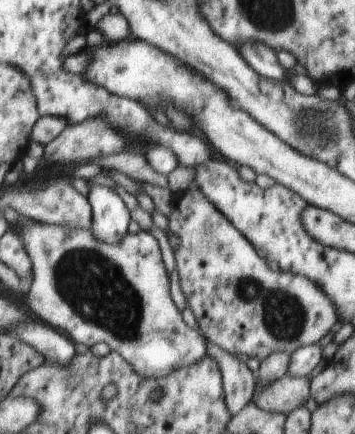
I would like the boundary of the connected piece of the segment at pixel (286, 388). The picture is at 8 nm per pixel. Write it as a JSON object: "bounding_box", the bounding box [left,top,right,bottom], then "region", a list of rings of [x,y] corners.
{"bounding_box":[253,373,310,415],"region":[[[286,373],[284,378],[274,380],[268,386],[256,385],[253,401],[262,410],[287,415],[302,404],[305,406],[310,391],[310,377],[294,378]]]}

